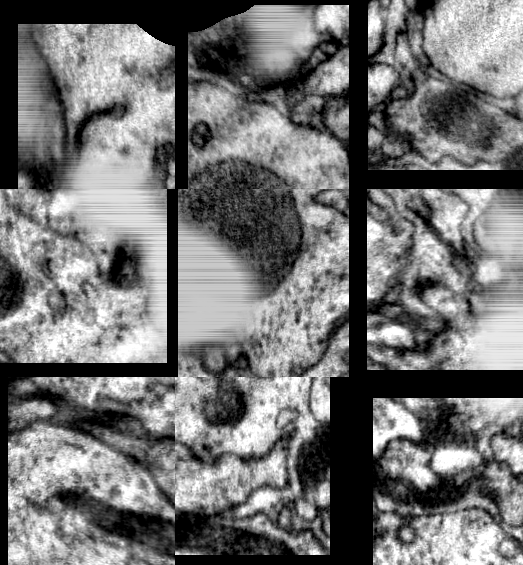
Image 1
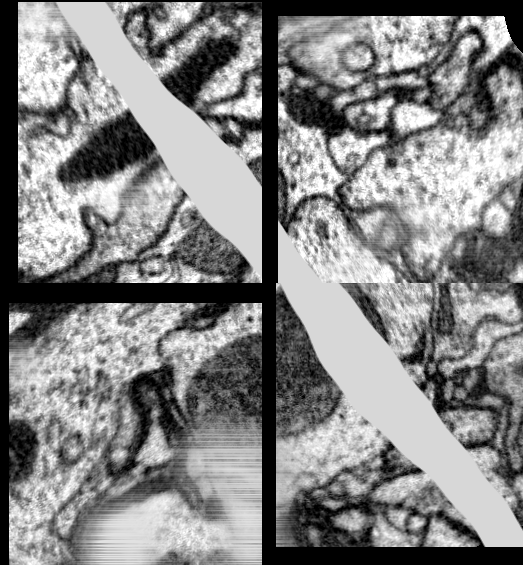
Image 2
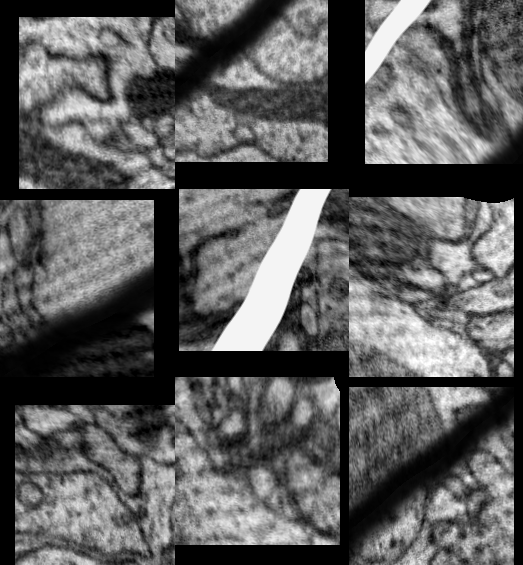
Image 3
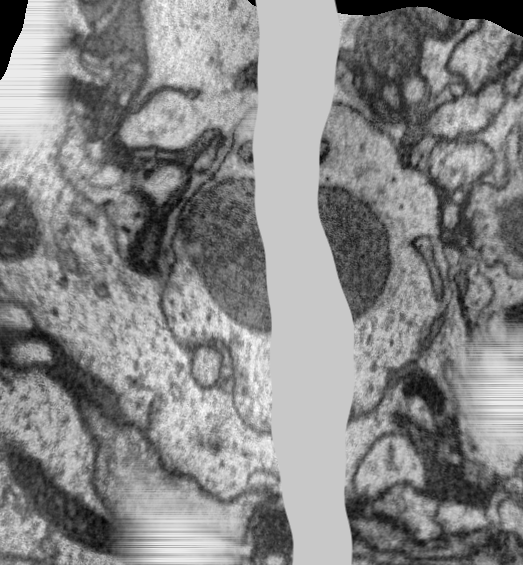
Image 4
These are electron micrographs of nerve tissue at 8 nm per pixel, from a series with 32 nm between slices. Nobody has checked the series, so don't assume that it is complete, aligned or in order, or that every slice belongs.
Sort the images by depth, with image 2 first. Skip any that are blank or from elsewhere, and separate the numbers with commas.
2, 3, 1, 4

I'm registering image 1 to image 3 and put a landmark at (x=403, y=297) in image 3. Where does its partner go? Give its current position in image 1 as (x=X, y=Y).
(x=265, y=96)

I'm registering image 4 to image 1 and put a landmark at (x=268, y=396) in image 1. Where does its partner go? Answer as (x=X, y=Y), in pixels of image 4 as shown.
(x=252, y=450)

